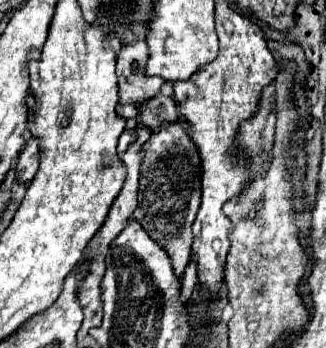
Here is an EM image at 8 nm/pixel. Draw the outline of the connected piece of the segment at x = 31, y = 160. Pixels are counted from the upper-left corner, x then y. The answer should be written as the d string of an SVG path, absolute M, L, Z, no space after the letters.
M30 137L30 139L26 141L26 147L24 147L24 151L20 153L20 159L18 159L18 165L16 165L18 181L20 181L20 183L32 181L32 177L36 175L36 167L40 165L38 159L40 159L40 139Z

